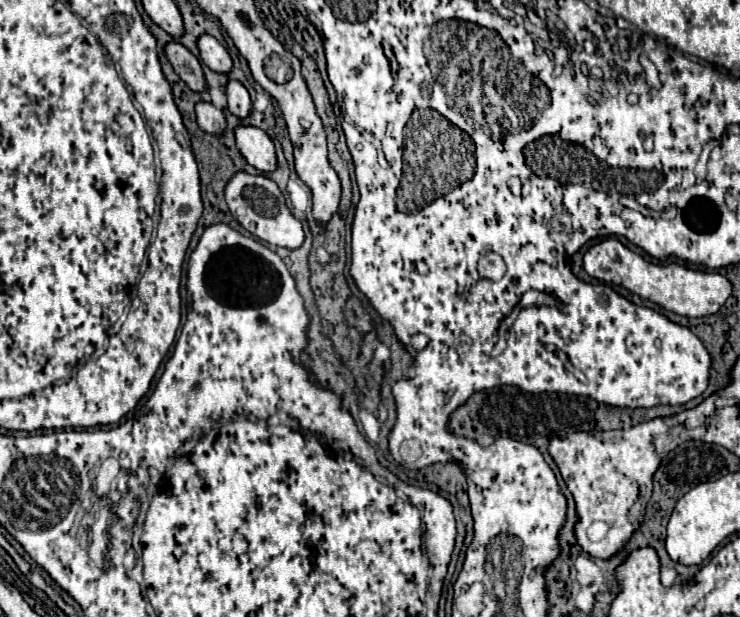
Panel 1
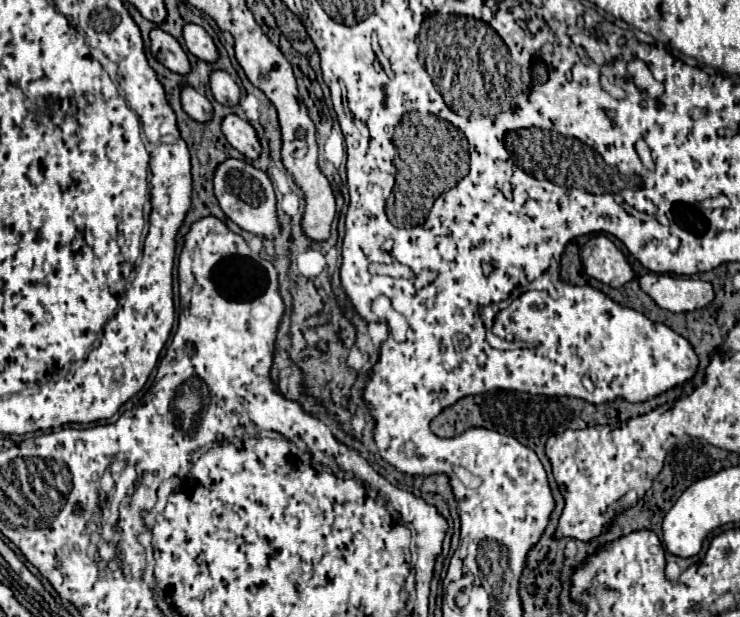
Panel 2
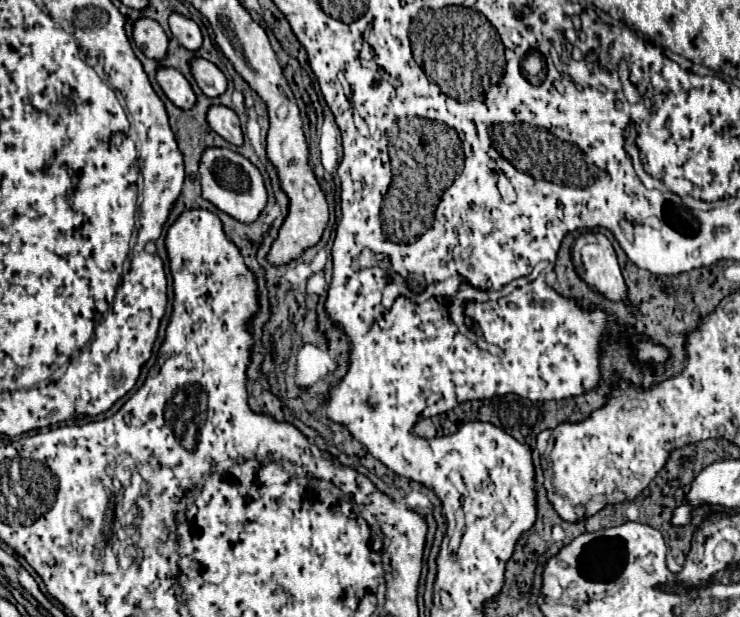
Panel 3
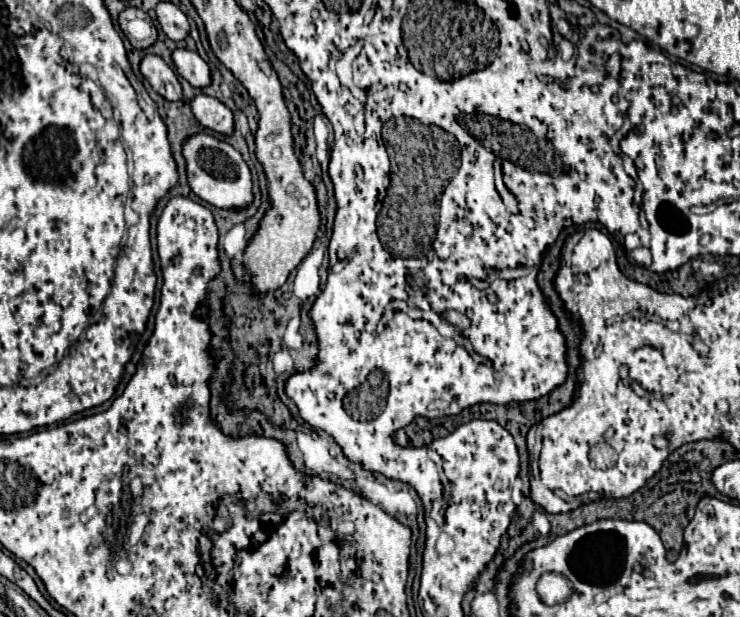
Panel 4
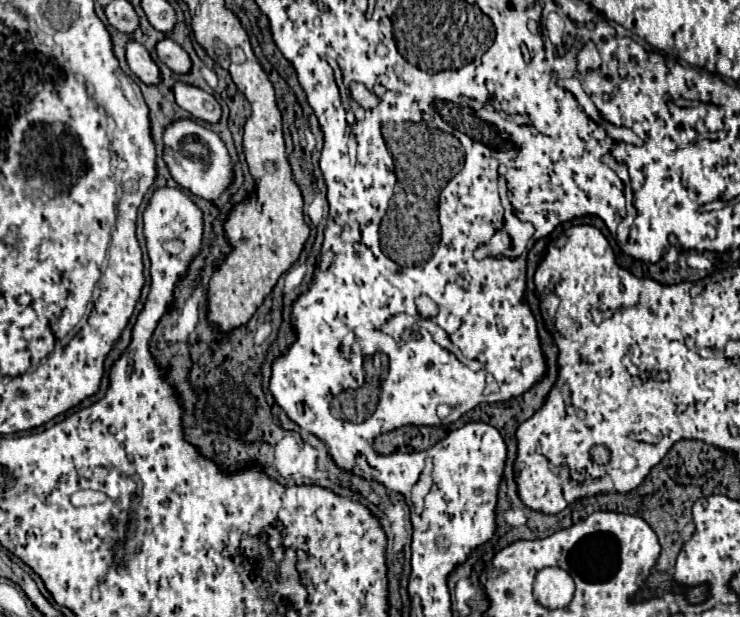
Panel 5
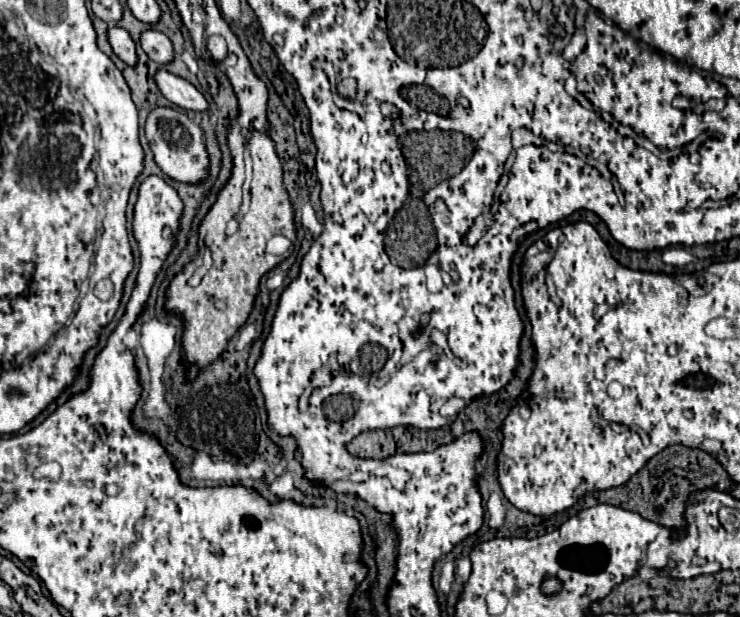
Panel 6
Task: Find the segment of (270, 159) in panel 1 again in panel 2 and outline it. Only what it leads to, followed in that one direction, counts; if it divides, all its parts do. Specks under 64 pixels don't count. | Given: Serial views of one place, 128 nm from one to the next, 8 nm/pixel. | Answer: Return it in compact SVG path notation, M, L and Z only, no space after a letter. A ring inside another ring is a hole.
M228 114L222 122L222 132L226 134L228 142L242 152L248 160L258 160L262 154L260 138L256 136L254 126L248 120L238 118L236 114Z

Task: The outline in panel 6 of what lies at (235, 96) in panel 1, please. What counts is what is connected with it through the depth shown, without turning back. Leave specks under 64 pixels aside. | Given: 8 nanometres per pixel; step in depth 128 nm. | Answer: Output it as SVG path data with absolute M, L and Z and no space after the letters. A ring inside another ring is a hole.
M148 30L142 34L142 48L150 60L166 66L174 60L174 46L170 38L158 30Z

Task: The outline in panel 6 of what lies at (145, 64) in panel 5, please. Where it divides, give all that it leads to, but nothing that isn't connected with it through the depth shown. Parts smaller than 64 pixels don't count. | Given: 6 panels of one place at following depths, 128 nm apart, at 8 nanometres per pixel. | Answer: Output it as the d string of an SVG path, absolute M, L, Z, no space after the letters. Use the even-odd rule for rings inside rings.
M112 26L112 28L108 30L108 38L110 38L110 44L112 44L114 54L116 54L122 62L126 62L128 66L138 66L136 44L134 44L134 40L130 38L130 34L128 34L124 28Z

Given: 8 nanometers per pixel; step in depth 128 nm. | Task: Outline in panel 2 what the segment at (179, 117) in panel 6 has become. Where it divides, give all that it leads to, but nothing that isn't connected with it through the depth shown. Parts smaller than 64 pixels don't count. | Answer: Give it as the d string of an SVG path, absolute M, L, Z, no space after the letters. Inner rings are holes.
M234 158L226 160L224 164L220 164L220 168L216 168L214 194L224 214L232 222L236 222L242 230L258 234L268 240L274 240L280 236L282 228L276 214L276 194L266 172L250 166L246 160L234 160Z

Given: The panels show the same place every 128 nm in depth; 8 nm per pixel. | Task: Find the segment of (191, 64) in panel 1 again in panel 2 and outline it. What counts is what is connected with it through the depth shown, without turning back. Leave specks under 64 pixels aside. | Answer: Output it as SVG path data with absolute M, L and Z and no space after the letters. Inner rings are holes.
M154 28L150 32L150 38L152 38L152 54L156 56L158 62L162 62L168 70L180 74L180 76L186 76L192 66L190 66L190 60L188 60L188 54L186 50L178 44L178 40L170 34L166 34L164 30L160 28Z

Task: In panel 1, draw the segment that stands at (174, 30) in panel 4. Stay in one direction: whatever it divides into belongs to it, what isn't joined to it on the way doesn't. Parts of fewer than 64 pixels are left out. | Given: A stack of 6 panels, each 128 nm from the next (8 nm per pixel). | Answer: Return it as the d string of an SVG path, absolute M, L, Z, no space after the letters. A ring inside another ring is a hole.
M200 36L198 38L198 50L200 50L200 60L214 72L220 74L230 74L234 70L232 58L228 50L214 38L214 36Z

